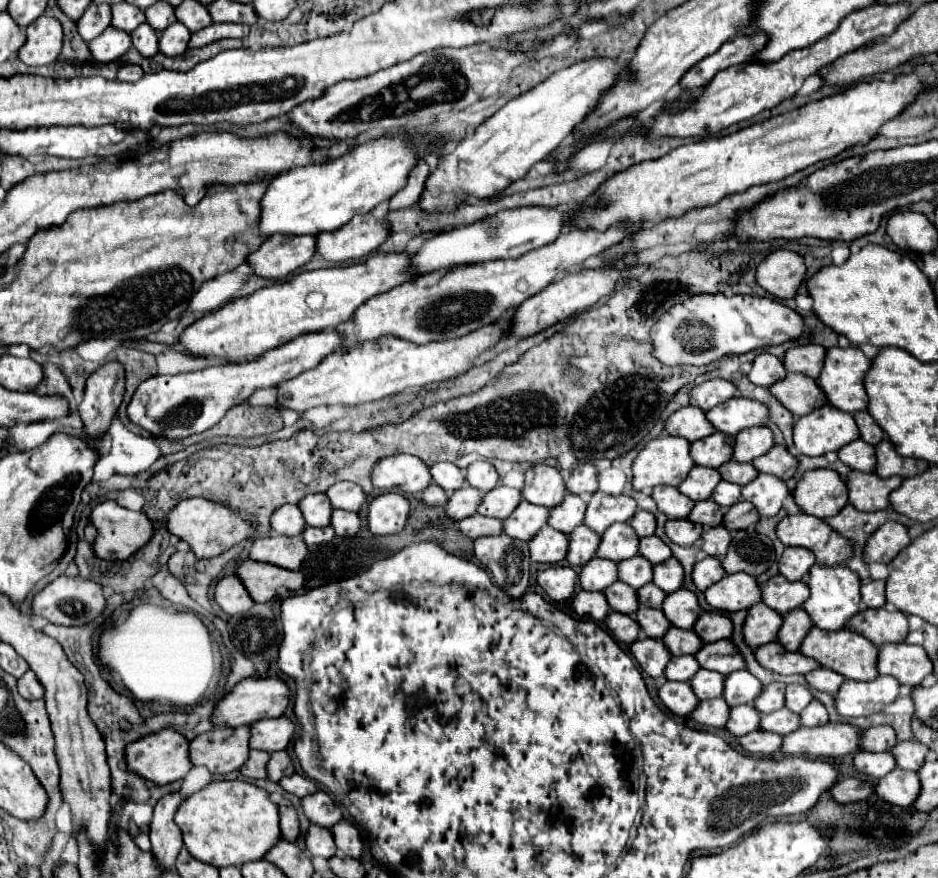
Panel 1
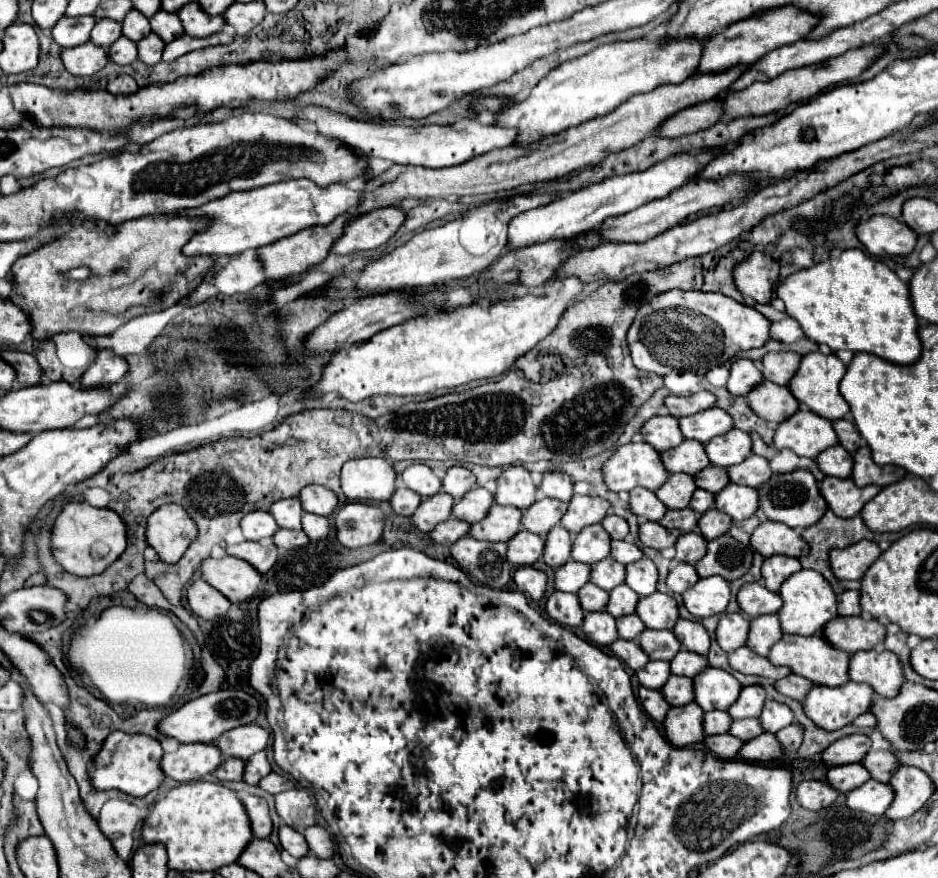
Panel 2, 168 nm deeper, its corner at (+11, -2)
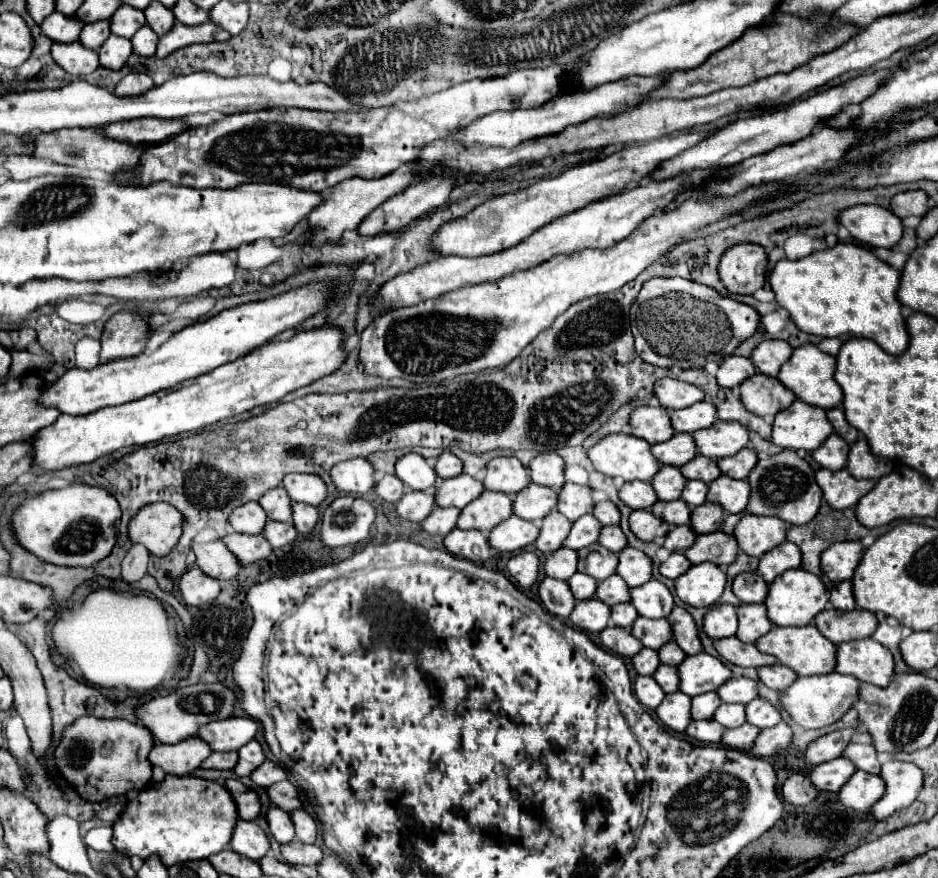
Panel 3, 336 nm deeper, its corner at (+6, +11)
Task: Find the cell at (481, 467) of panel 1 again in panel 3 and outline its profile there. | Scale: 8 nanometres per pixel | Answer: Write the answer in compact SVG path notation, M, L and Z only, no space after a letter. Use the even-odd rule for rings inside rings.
M443 452L443 454L439 454L439 458L435 462L435 472L439 478L453 478L463 472L463 464L455 454Z

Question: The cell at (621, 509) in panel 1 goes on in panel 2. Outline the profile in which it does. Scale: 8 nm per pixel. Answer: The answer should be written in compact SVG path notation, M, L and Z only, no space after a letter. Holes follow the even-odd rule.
M574 495L568 503L568 511L562 517L562 525L572 533L578 535L584 527L600 523L602 517L610 513L612 505L602 497L586 497L586 495Z

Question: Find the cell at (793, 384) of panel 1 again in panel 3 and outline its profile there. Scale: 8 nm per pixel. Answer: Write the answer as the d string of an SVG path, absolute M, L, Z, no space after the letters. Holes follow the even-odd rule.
M761 372L753 374L739 386L739 398L755 416L775 416L795 400L791 390L787 390L777 378L765 376Z

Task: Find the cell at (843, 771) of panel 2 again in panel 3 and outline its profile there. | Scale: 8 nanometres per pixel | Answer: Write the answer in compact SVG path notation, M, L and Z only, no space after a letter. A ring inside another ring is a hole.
M835 758L831 762L823 762L815 766L809 772L809 780L821 792L839 792L839 788L845 784L845 780L851 778L853 772L855 772L855 766L849 760Z

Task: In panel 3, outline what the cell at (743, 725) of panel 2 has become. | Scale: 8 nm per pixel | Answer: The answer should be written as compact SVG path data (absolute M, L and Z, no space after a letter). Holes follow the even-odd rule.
M721 704L715 710L715 718L725 728L737 728L745 722L745 706L743 704Z

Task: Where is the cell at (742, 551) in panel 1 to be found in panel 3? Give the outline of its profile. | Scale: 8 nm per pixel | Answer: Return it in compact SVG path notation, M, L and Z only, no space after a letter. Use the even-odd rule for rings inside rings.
M717 530L713 534L701 534L695 538L695 544L687 548L685 556L691 564L713 562L717 566L727 566L737 558L737 542L733 536Z

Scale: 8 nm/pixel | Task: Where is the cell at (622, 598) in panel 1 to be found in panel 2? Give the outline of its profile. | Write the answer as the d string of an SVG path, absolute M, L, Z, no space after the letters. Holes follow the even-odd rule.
M588 583L578 591L578 599L582 603L582 609L586 609L586 611L602 611L606 607L606 601L610 599L610 595L606 591L598 589L594 583Z

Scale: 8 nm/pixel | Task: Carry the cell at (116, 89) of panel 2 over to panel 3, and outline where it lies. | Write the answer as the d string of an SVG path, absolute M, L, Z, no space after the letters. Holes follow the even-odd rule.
M129 72L115 88L117 96L141 96L143 92L149 92L153 88L153 80L147 74Z

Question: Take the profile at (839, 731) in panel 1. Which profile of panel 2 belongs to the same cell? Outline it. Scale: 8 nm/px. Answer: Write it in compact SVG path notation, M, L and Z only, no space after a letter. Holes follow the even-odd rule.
M762 733L760 737L746 741L740 749L740 757L746 761L770 761L784 755L786 753L782 753L782 745L778 745L774 733Z

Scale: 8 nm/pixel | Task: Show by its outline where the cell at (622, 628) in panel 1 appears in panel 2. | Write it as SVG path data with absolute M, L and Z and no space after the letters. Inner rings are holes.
M598 611L598 613L586 613L584 615L584 623L582 623L582 631L586 633L586 637L598 645L612 645L618 639L618 629L616 629L616 619L610 617L610 613L606 611Z

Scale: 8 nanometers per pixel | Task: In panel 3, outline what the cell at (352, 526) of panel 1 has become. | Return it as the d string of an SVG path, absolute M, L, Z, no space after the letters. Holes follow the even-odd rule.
M295 502L291 506L291 510L293 510L293 526L297 528L297 532L309 534L315 528L317 520L319 520L317 508L315 506L309 506L309 504L297 504Z

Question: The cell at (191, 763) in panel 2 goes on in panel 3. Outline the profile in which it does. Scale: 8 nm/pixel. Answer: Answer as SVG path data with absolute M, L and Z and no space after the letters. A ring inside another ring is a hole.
M187 738L179 744L161 744L155 740L149 752L149 762L163 768L167 774L191 774L211 754L211 748L199 738Z

